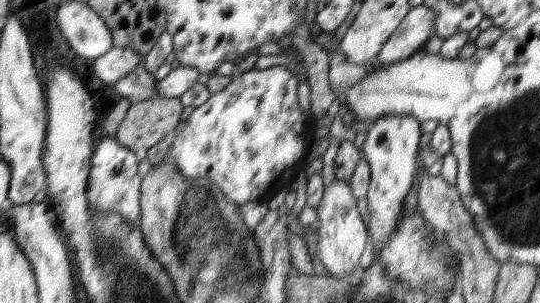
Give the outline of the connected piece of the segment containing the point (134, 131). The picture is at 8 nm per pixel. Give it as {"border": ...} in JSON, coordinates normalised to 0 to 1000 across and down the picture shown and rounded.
{"border":[[[289,320],[265,337],[244,340],[231,380],[231,393],[228,393],[228,403],[215,429],[213,462],[217,462],[224,482],[246,498],[254,518],[265,518],[283,479],[296,472],[306,446],[317,439],[317,429],[331,413],[339,360],[341,350],[328,320]]]}

